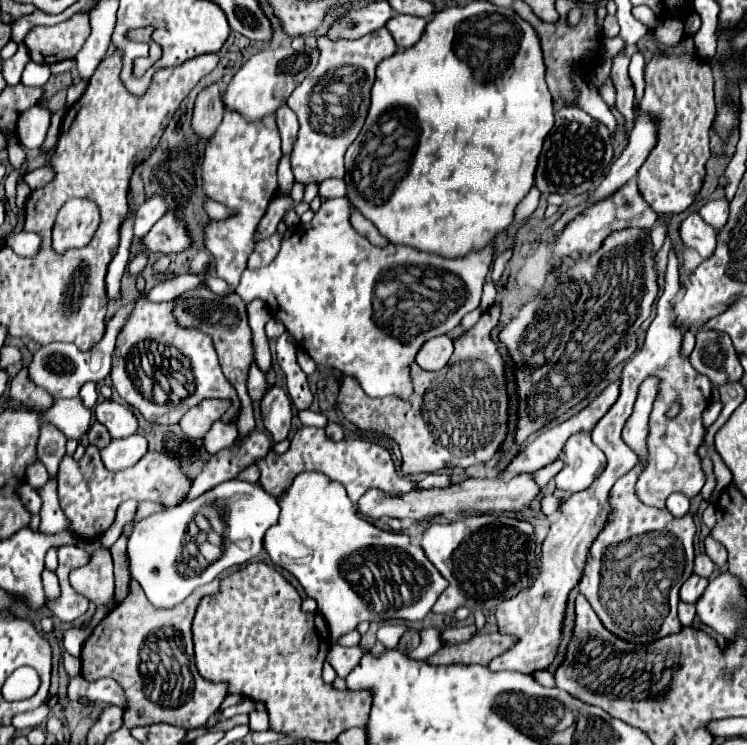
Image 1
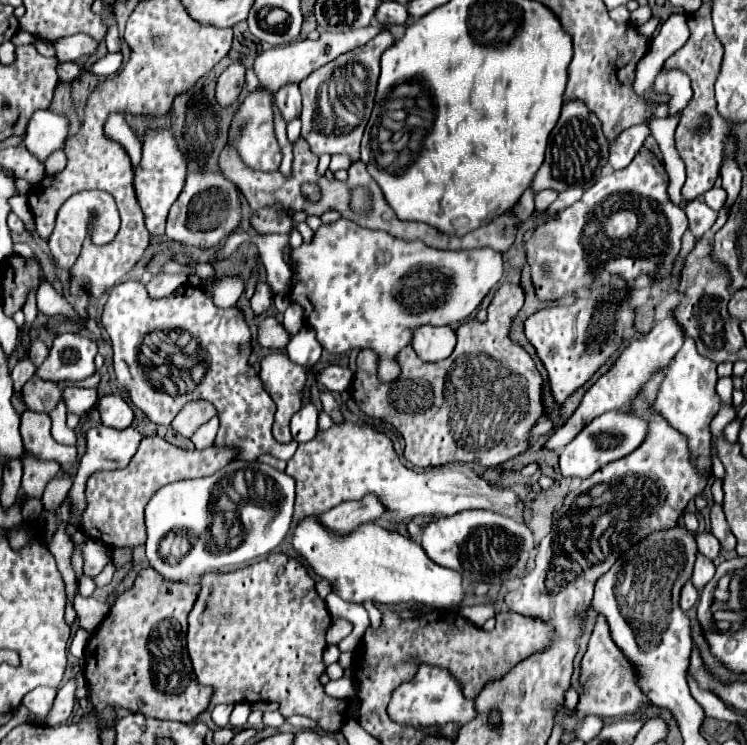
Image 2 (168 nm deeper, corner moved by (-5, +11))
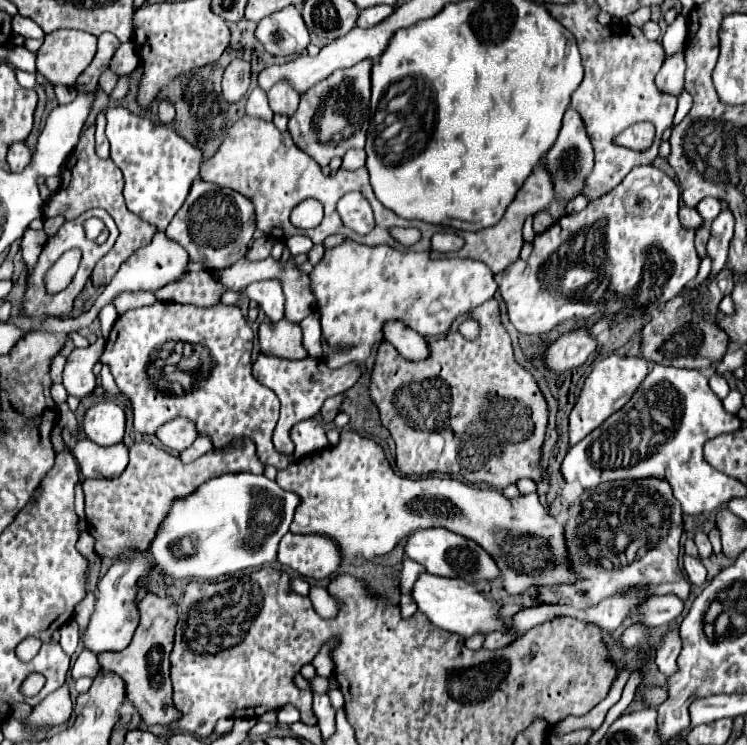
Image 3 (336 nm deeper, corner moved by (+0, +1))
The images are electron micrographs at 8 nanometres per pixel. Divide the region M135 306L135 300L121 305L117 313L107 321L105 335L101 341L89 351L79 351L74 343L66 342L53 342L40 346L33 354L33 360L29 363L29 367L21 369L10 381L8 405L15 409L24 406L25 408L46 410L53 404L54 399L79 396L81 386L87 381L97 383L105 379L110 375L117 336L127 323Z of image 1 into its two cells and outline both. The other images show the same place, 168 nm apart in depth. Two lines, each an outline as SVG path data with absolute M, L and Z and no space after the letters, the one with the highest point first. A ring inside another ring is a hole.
M136 301L125 303L119 307L117 313L107 321L105 335L93 349L89 351L79 351L74 343L53 342L42 345L33 354L32 361L29 363L28 379L34 386L47 391L54 399L74 398L79 396L81 386L87 381L97 383L110 375L112 367L112 354L116 347L117 336L135 309Z
M26 368L21 369L9 385L8 405L15 409L24 406L25 408L46 410L53 404L54 398L47 391L41 390L30 382Z

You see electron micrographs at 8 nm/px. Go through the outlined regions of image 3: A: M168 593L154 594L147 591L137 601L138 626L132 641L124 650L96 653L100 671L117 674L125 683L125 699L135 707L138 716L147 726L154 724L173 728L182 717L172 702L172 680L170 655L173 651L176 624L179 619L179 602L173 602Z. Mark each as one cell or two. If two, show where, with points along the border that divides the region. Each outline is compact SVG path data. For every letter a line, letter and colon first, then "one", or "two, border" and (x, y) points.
A: one

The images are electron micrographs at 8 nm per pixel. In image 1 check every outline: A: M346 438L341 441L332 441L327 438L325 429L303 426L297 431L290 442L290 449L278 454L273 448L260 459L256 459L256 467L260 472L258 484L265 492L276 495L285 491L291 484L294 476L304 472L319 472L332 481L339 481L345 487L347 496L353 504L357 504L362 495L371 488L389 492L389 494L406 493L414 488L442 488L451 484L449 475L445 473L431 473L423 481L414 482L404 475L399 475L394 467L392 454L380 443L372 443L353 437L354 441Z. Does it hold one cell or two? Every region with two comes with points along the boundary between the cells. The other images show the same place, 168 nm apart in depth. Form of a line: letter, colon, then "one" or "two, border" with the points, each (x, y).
A: one

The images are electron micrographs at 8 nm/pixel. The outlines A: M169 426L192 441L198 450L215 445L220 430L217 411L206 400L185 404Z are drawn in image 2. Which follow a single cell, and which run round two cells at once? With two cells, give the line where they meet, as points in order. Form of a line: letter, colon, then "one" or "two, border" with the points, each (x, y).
A: two, border (216, 416), (210, 417), (189, 439)

